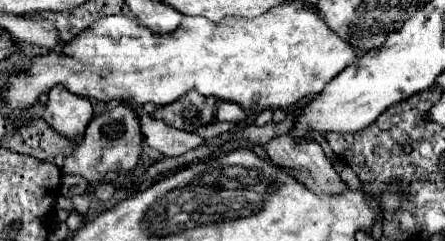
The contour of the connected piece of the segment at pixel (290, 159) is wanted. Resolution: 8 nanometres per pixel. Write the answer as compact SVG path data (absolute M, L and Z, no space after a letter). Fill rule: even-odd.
M281 135L263 147L267 149L269 159L279 167L301 169L297 179L315 195L341 195L347 189L319 143L295 141L291 135Z

